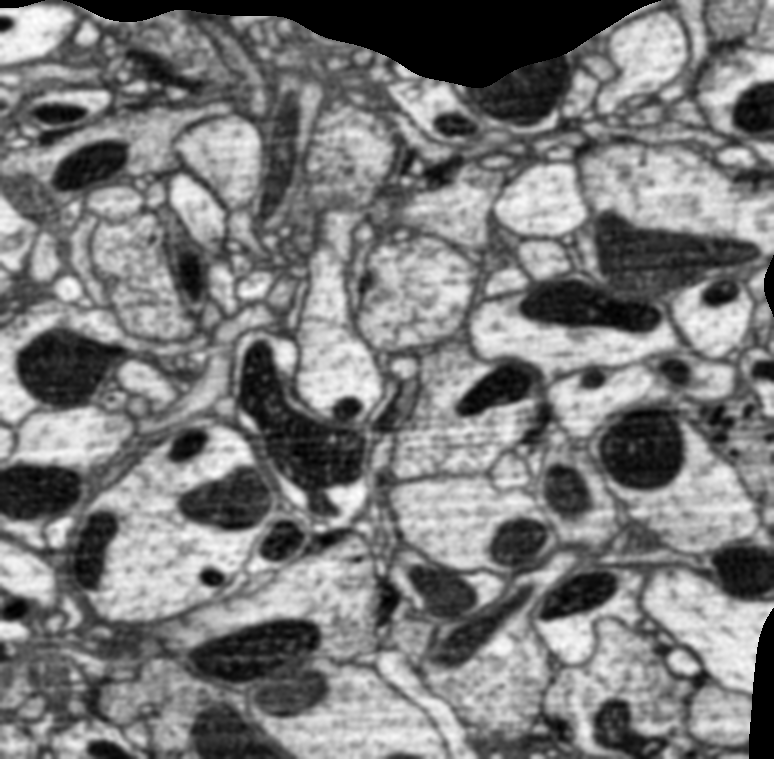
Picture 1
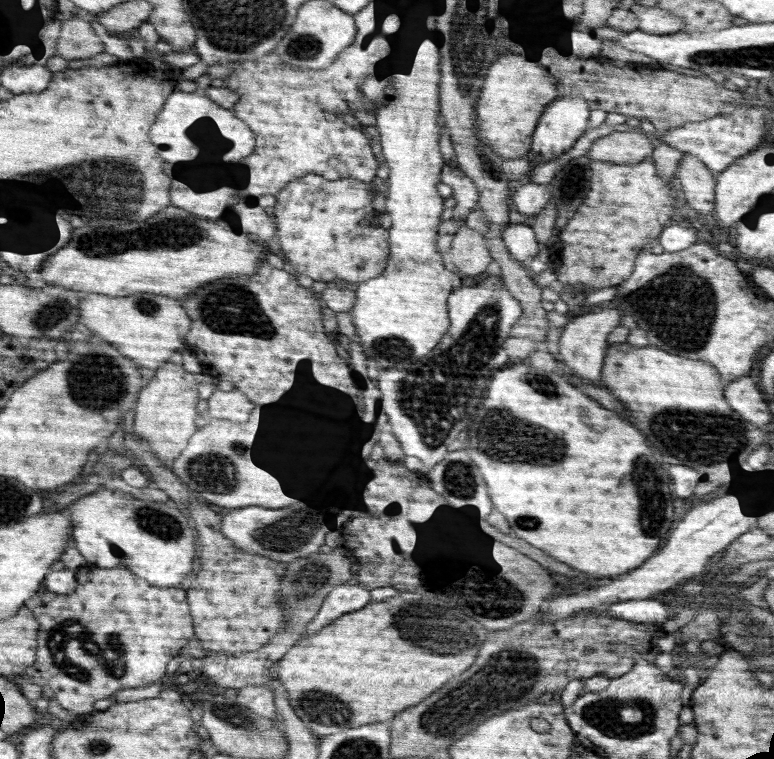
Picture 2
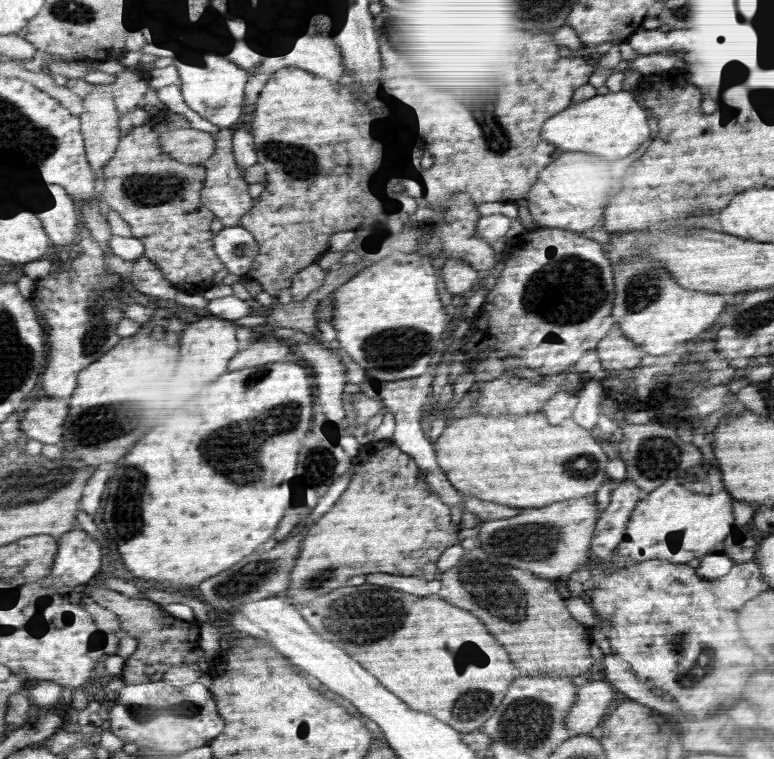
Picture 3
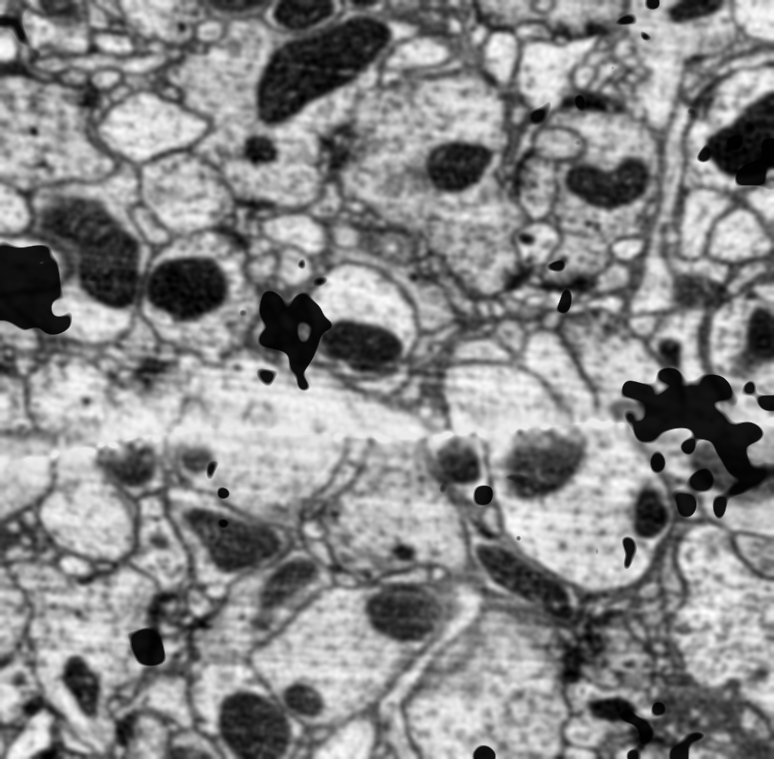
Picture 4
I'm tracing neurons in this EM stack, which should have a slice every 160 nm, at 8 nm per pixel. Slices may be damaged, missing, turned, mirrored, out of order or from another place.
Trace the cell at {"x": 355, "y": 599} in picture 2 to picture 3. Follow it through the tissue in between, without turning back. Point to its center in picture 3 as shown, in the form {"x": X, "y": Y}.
{"x": 414, "y": 586}

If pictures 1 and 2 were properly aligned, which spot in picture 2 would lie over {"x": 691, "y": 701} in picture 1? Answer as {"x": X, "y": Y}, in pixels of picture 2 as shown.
{"x": 48, "y": 630}

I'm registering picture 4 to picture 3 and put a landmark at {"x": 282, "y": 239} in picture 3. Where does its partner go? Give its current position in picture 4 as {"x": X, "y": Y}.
{"x": 481, "y": 240}

